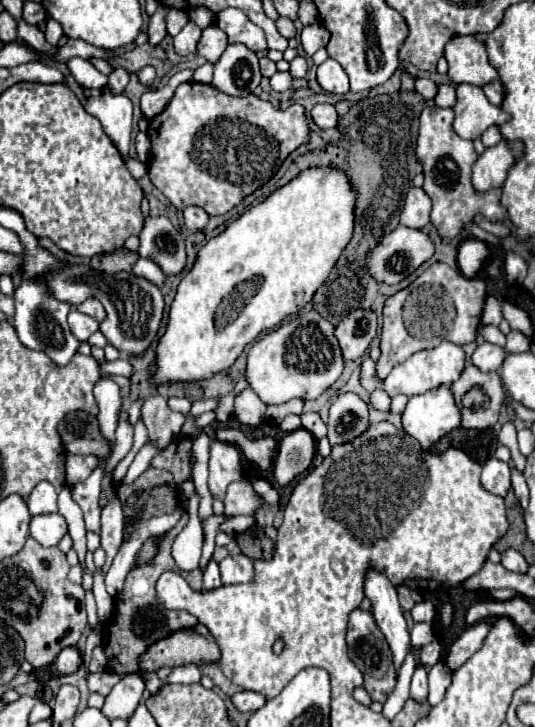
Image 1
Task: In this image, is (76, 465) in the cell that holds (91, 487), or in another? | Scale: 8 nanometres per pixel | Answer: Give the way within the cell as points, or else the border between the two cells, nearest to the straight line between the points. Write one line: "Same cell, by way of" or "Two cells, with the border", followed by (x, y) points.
Two cells, with the border (70, 488), (73, 488), (77, 483), (80, 483), (81, 481), (84, 481), (87, 477), (89, 477), (89, 475), (98, 467), (100, 459)

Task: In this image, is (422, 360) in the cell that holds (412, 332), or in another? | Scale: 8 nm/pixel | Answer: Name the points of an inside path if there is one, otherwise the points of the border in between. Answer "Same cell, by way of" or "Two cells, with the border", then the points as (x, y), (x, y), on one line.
Two cells, with the border (381, 381), (397, 365), (404, 363), (417, 351), (434, 349), (444, 340), (462, 346)

